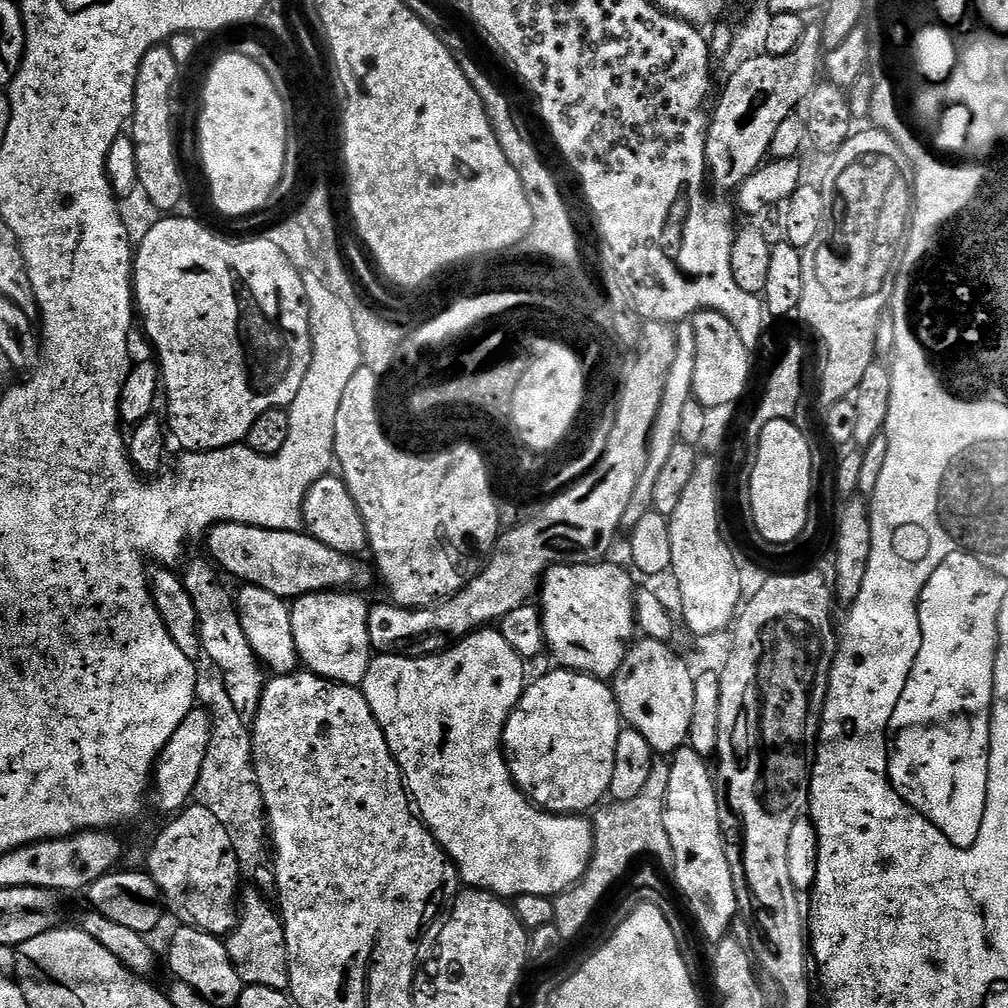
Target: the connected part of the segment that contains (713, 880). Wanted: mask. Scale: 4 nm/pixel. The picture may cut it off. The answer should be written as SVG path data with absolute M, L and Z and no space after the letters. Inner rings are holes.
M690 747L679 748L670 760L670 790L664 803L664 825L666 834L670 834L670 846L674 850L672 865L676 871L676 887L682 900L688 903L700 932L711 942L719 942L729 935L732 919L738 916L736 891L732 877L733 861L728 861L728 852L724 849L724 832L720 829L722 801L716 791L713 769L705 757L700 756Z

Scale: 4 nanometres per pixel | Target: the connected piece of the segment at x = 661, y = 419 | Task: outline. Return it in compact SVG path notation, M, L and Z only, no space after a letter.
M681 322L675 325L676 349L674 350L674 363L666 374L666 386L662 390L662 400L658 406L656 421L652 427L651 434L648 435L648 461L646 470L640 476L638 486L632 495L628 509L624 514L624 524L631 526L642 518L644 513L652 506L652 495L654 494L654 478L658 478L662 466L666 462L670 450L679 441L679 422L681 421L681 411L685 408L685 403L692 396L692 383L694 382L694 362L698 358L698 346L694 342L694 330L691 323Z

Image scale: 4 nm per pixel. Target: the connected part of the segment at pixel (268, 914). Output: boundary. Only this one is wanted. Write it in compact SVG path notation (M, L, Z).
M245 887L238 900L236 929L226 937L230 962L238 970L238 978L246 986L266 986L270 990L288 992L290 962L286 950L284 922L279 911L256 888Z

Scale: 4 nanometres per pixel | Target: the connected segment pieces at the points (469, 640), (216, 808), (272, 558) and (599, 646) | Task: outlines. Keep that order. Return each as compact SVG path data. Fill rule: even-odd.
M495 627L481 628L472 632L462 640L457 640L442 652L434 652L423 656L386 656L373 655L370 666L366 670L366 678L362 691L386 742L390 746L390 754L398 762L400 772L404 776L404 787L407 788L409 797L415 811L424 822L424 827L431 832L432 837L440 843L442 850L452 863L456 865L460 879L469 889L487 890L494 896L501 898L515 898L520 895L540 895L555 898L562 892L573 888L586 874L588 864L592 860L594 850L594 834L592 833L592 820L583 815L557 816L554 812L546 812L543 808L536 807L512 780L508 769L508 762L504 758L504 727L510 714L518 706L526 687L524 680L526 661L510 647L510 642L502 638L502 634Z
M203 663L197 669L196 696L201 707L211 714L212 730L209 749L199 774L199 801L218 819L230 837L238 858L241 877L260 877L266 864L267 821L264 799L258 786L257 772L252 760L252 733L249 723L239 717L238 710L226 693L224 676L213 664ZM265 848L265 852L264 852Z
M226 522L225 524L215 524L209 529L206 536L208 540L209 557L214 561L217 569L221 573L233 576L240 580L241 585L252 585L268 590L271 594L276 594L278 598L292 602L297 596L305 596L311 592L335 592L337 590L364 590L372 584L374 572L371 567L363 564L363 559L355 556L347 556L338 550L330 550L318 538L309 536L307 531L287 532L286 530L266 530L258 526L249 524L239 524L238 522Z
M608 563L556 564L545 572L538 592L544 642L550 656L552 652L561 669L585 672L605 682L615 677L638 632L629 569Z

